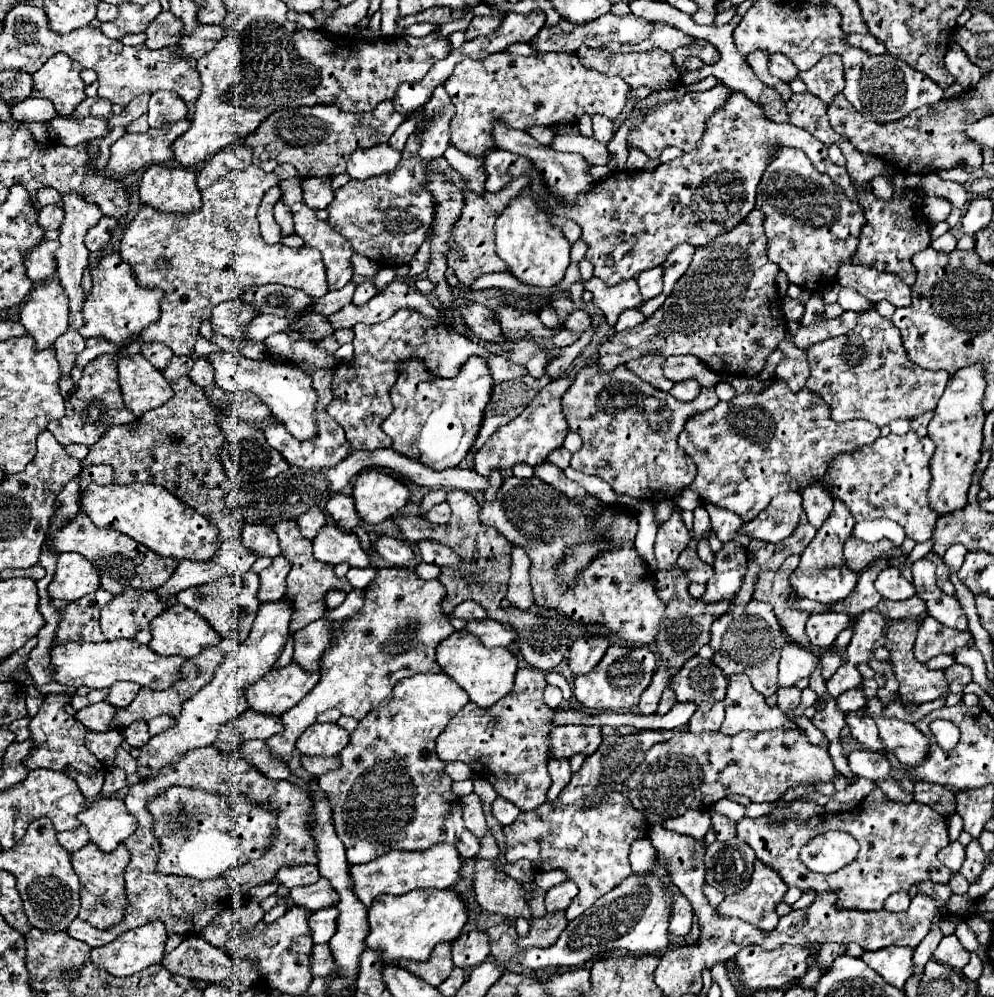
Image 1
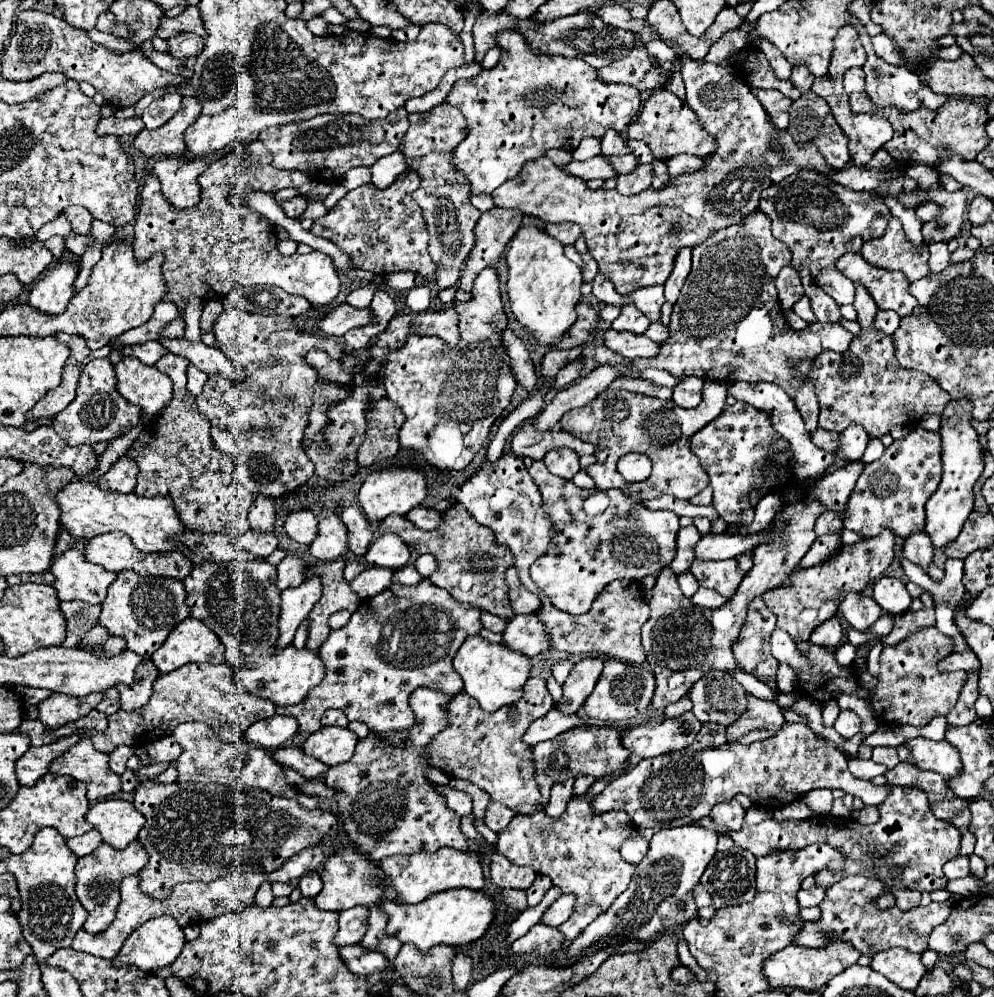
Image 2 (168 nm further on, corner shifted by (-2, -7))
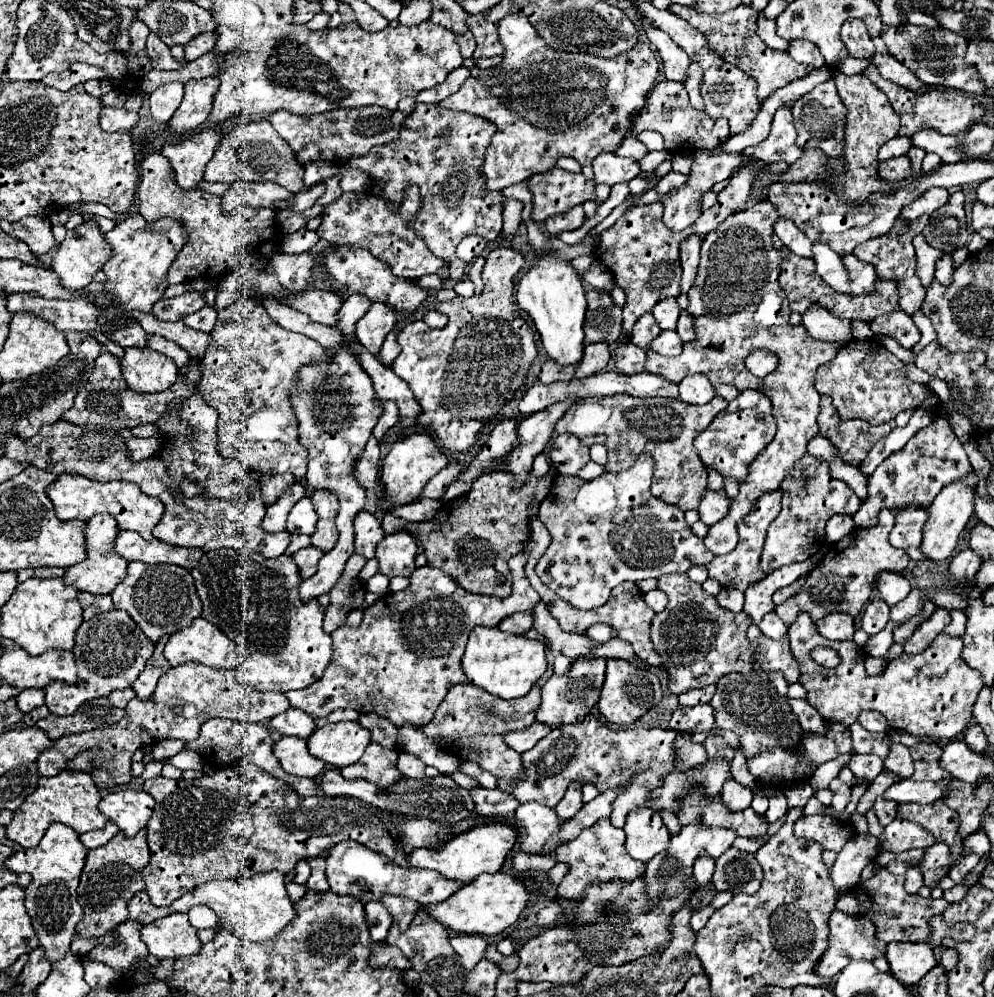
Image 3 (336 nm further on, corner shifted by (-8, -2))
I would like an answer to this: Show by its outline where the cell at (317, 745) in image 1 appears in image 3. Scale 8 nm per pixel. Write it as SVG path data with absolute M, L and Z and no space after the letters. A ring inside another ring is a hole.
M359 722L325 724L307 738L309 752L335 768L355 764L369 742L371 732Z

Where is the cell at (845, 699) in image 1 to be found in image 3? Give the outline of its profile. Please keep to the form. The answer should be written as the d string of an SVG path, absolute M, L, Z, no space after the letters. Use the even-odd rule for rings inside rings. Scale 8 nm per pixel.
M853 722L853 726L849 726L849 730L851 730L855 752L875 754L879 758L887 756L892 742L886 733L867 732L867 730L863 730L863 726L859 722Z

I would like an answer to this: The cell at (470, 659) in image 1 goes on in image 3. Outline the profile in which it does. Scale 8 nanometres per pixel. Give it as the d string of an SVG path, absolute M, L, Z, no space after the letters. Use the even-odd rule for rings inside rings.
M477 626L469 634L469 642L463 654L463 670L471 684L487 690L497 698L521 698L547 670L545 646L539 640L527 640L523 636L505 634L499 628Z

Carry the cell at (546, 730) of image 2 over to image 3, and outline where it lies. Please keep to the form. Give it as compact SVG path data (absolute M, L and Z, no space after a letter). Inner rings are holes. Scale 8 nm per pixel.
M531 724L529 728L525 730L517 730L517 732L509 732L505 734L505 742L509 744L509 748L517 750L517 752L525 752L525 750L531 750L541 738L545 738L553 728L549 728L547 724Z

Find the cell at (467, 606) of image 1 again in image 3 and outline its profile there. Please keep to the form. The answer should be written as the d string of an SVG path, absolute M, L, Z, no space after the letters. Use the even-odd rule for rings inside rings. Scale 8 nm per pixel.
M515 612L513 616L507 616L505 620L501 620L499 624L503 632L511 632L511 634L523 634L531 630L531 626L533 626L531 612Z

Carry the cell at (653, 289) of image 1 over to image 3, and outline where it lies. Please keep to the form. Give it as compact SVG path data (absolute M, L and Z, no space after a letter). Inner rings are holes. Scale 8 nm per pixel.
M659 300L653 308L653 316L661 330L675 330L677 318L679 318L677 302L675 300Z

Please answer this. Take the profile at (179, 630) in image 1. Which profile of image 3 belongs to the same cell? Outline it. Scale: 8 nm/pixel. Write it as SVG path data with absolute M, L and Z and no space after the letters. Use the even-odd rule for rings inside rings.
M197 618L191 626L169 636L165 658L171 666L179 666L185 662L201 662L213 668L239 666L235 644L205 618Z

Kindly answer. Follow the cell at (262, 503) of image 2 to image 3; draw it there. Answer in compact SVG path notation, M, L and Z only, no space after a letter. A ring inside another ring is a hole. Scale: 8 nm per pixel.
M279 474L279 476L263 476L259 480L261 484L261 498L265 502L265 506L271 506L273 500L281 498L281 494L285 492L285 488L289 488L289 484L293 484L295 478L289 474Z

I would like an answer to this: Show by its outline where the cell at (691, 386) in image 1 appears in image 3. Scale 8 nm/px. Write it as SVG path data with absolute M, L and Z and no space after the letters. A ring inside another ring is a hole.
M693 374L679 382L679 400L687 404L707 404L715 396L715 388L709 384L707 376Z

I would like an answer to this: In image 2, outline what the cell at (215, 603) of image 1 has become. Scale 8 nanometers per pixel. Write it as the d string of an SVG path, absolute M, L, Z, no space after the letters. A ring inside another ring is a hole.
M223 561L223 563L201 563L183 579L187 589L187 605L191 607L191 617L207 625L225 645L225 659L235 669L235 681L239 687L251 695L273 701L275 705L297 705L303 697L317 687L325 677L325 665L319 653L307 647L297 651L293 645L285 649L275 649L279 627L277 619L281 613L281 591L275 585L277 569L267 561Z

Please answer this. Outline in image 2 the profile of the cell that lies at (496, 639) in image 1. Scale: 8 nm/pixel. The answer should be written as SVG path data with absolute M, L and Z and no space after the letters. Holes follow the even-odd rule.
M535 613L513 617L503 633L503 639L507 647L523 651L529 657L535 657L551 649L551 637Z

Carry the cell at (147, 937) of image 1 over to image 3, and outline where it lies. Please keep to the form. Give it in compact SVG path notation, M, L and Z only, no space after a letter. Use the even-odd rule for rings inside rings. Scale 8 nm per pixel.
M169 914L165 918L157 918L153 924L141 928L141 940L149 948L149 954L163 958L181 958L197 954L201 942L197 938L195 928L189 924L187 914Z

